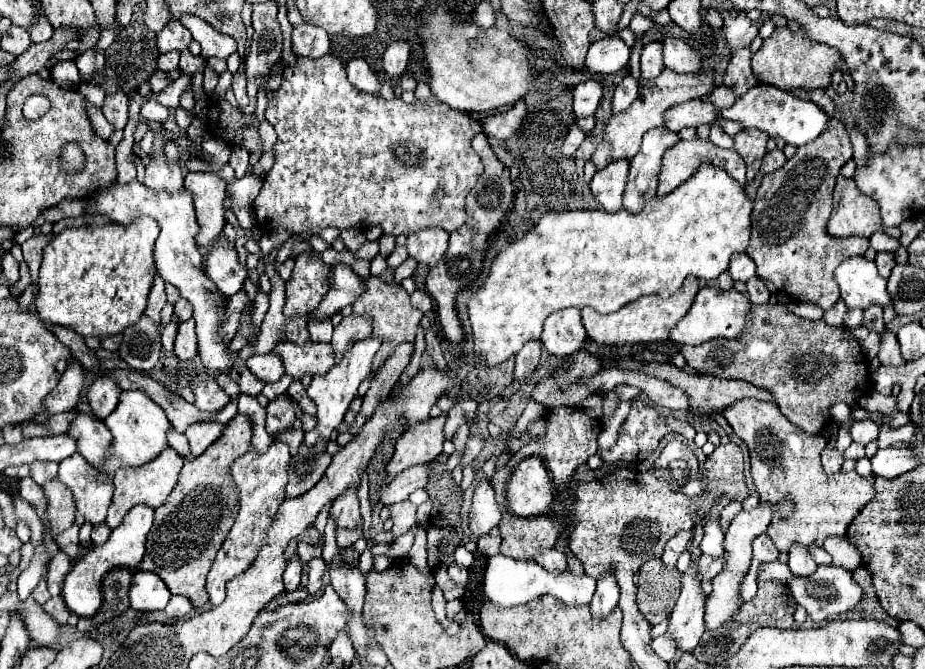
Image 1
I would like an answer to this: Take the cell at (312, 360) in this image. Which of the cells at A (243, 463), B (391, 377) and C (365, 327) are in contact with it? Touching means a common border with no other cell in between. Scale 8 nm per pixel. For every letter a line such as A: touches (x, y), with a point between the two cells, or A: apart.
A: apart
B: apart
C: touches (333, 351)

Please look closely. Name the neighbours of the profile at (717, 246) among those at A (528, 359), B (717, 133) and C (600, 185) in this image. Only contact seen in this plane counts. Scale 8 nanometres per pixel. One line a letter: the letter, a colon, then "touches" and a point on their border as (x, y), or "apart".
A: touches (526, 343)
B: apart
C: touches (608, 211)

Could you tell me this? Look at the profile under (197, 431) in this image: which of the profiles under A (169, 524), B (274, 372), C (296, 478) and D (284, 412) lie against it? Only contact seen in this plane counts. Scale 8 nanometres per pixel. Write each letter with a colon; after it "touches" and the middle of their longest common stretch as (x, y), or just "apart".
A: touches (213, 442)
B: apart
C: apart
D: apart

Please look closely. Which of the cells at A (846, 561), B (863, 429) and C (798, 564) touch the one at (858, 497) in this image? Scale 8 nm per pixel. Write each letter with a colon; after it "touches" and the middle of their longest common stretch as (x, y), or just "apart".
A: touches (832, 536)
B: apart
C: touches (799, 543)

